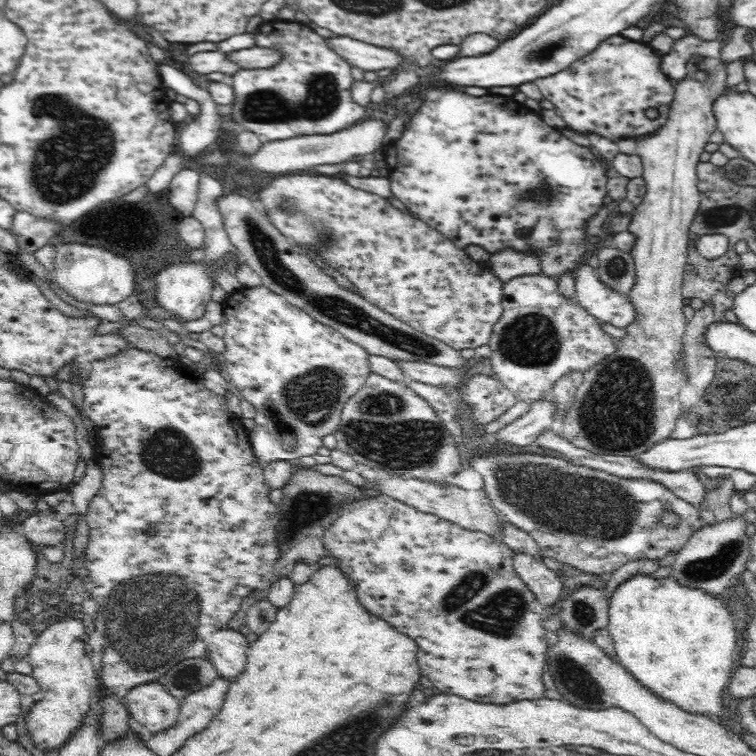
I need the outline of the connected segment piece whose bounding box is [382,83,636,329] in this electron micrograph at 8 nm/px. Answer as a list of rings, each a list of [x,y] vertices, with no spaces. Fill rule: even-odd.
[[[418,84],[405,90],[404,98],[406,101],[419,98],[422,104],[417,112],[417,117],[408,119],[403,126],[400,138],[388,144],[382,151],[384,160],[386,160],[389,169],[389,181],[391,184],[391,192],[414,217],[422,219],[431,228],[438,230],[444,237],[448,237],[452,242],[456,243],[459,248],[464,248],[474,244],[484,248],[491,255],[502,253],[505,251],[516,251],[516,253],[536,253],[538,261],[540,261],[541,273],[548,277],[557,279],[562,278],[564,274],[574,273],[574,284],[576,291],[577,304],[584,310],[587,310],[594,318],[614,325],[615,327],[624,329],[634,322],[636,311],[629,301],[629,297],[618,294],[611,288],[608,288],[597,275],[596,269],[590,265],[590,259],[587,260],[591,249],[596,250],[596,244],[590,242],[590,234],[588,228],[590,220],[597,215],[605,206],[604,200],[609,194],[608,191],[608,175],[601,163],[599,155],[588,147],[584,147],[574,143],[563,133],[554,130],[541,117],[539,112],[535,112],[522,102],[516,101],[514,95],[496,95],[488,93],[486,96],[474,96],[468,92],[464,92],[462,87],[458,85],[444,84],[438,86],[436,84]]]

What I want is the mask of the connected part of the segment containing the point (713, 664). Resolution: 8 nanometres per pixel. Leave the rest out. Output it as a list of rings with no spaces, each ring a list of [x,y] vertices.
[[[652,573],[631,576],[610,594],[607,630],[612,637],[614,656],[644,686],[665,700],[678,704],[687,712],[722,714],[722,694],[732,679],[736,660],[740,658],[741,636],[736,616],[715,594],[706,589],[684,585],[676,577],[658,577]]]

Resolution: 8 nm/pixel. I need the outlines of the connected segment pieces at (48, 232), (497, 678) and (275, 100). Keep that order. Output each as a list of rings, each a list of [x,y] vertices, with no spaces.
[[[17,213],[12,222],[11,233],[21,251],[36,253],[61,232],[56,223],[42,221],[28,213]]]
[[[380,494],[345,505],[324,533],[323,547],[333,558],[333,565],[339,566],[355,587],[364,610],[416,641],[421,675],[427,676],[432,686],[446,694],[492,705],[544,698],[542,675],[549,644],[540,615],[542,607],[517,575],[513,565],[516,552],[507,544]]]
[[[264,21],[255,30],[253,46],[278,50],[282,54],[280,62],[268,69],[240,69],[233,75],[234,98],[231,102],[230,120],[241,130],[252,131],[265,141],[279,141],[288,138],[308,135],[330,135],[350,126],[354,126],[365,118],[366,109],[356,105],[350,97],[352,73],[350,63],[326,43],[326,39],[317,34],[306,24],[293,21]]]

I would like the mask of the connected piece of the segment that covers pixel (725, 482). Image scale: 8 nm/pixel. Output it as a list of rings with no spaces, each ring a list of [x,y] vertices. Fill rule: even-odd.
[[[718,478],[718,484],[710,489],[706,489],[704,498],[697,507],[701,510],[701,518],[704,524],[712,524],[716,521],[726,521],[734,513],[728,507],[728,500],[737,491],[734,481],[729,478]]]

